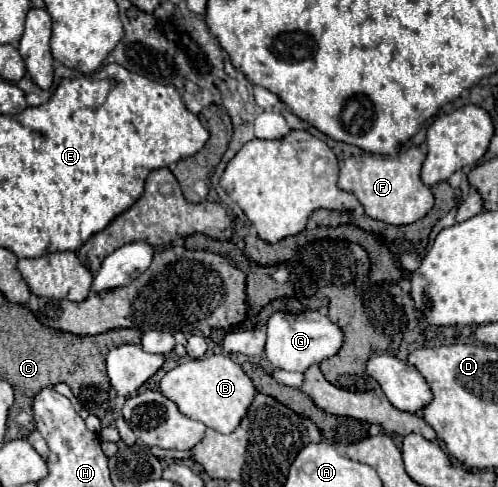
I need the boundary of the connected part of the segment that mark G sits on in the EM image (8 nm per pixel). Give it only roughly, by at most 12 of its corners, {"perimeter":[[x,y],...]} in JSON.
{"perimeter":[[318,311],[268,319],[266,357],[306,371],[334,357],[342,329]]}

